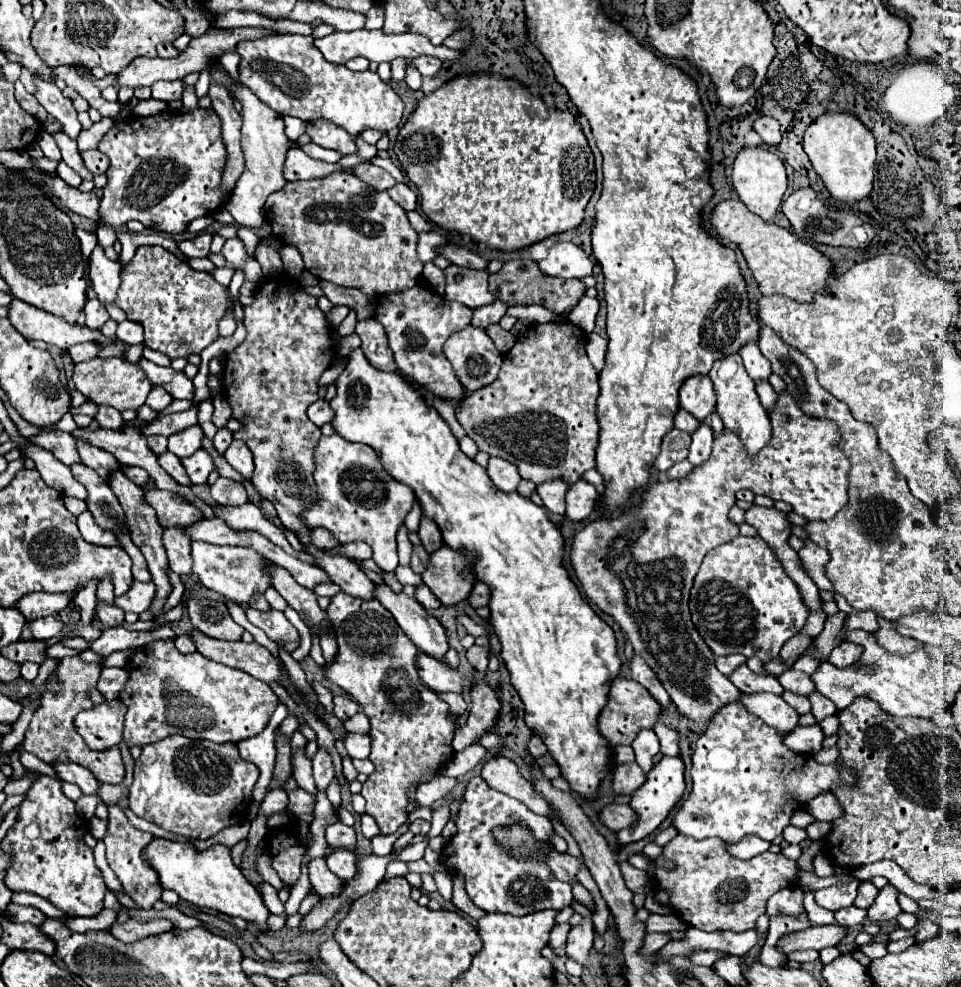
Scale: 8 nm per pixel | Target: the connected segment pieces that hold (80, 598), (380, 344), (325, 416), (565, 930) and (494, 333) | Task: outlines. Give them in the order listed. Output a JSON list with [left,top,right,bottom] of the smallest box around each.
[[73,578,98,628],[355,318,397,372],[307,400,333,426],[549,924,571,946],[487,324,515,354]]

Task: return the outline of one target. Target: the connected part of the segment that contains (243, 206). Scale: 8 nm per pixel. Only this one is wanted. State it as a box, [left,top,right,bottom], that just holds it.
[209,64,289,228]

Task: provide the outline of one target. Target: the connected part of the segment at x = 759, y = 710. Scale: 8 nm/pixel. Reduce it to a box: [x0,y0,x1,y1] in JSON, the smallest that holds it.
[741,692,799,734]

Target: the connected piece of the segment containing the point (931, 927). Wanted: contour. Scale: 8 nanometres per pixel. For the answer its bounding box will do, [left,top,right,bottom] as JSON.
[916,920,941,942]

